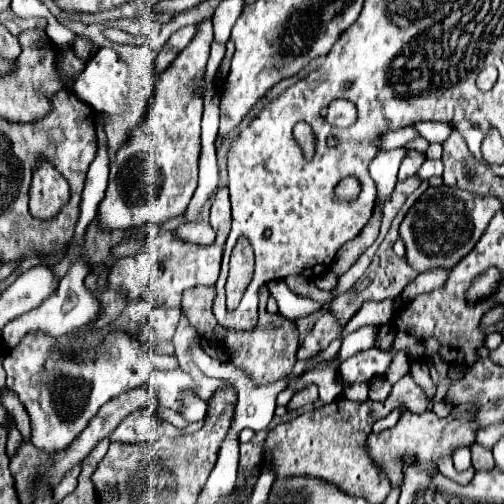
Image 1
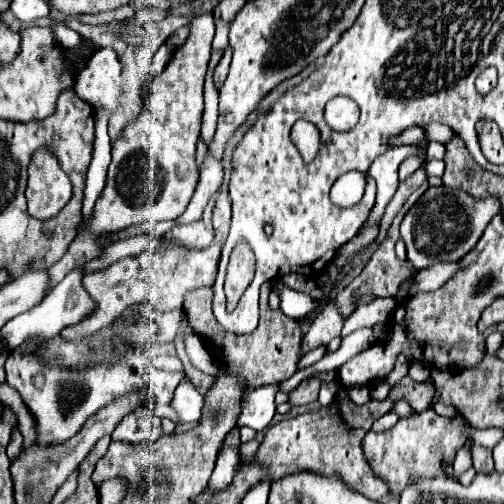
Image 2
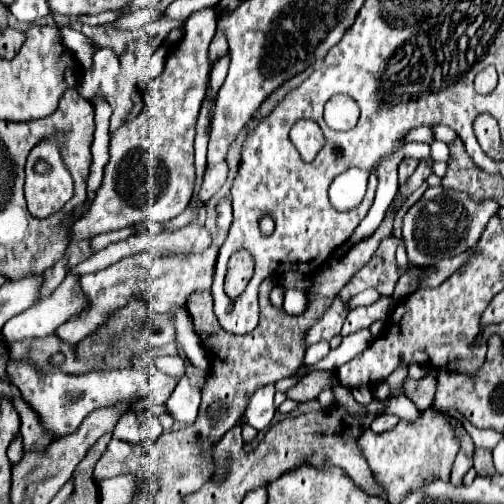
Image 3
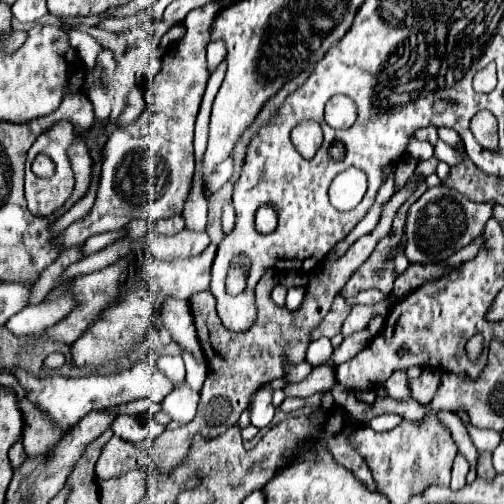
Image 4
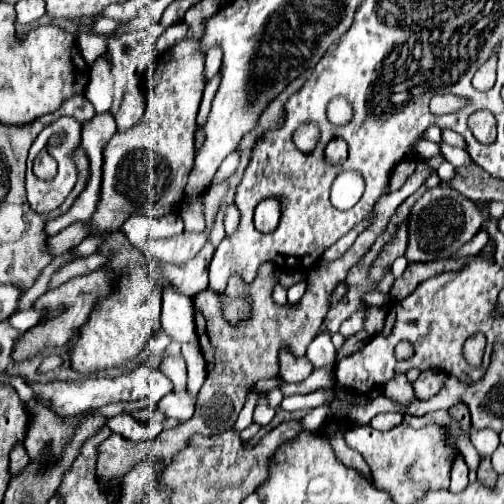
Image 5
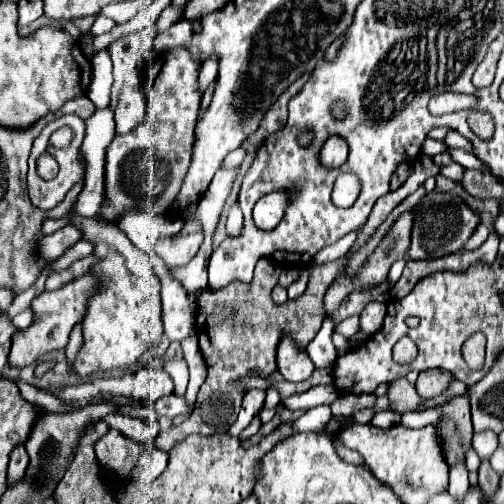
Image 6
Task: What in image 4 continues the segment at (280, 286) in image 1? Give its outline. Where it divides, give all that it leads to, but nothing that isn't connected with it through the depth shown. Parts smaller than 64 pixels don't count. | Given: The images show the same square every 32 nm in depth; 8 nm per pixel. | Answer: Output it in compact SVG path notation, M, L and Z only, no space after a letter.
M298 287L290 288L287 291L286 295L286 308L288 310L298 310L298 306L300 306L300 302L302 302L302 298L305 295L305 288Z

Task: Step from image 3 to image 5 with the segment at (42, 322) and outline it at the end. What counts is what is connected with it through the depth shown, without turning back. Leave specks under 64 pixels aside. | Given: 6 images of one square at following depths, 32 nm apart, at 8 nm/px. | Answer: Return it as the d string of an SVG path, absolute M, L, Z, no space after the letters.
M34 308L16 312L14 316L10 316L10 324L12 324L20 334L24 334L26 330L30 330L32 326L36 326L36 324L42 322L42 320L44 320L44 312L38 312L38 310L34 310Z

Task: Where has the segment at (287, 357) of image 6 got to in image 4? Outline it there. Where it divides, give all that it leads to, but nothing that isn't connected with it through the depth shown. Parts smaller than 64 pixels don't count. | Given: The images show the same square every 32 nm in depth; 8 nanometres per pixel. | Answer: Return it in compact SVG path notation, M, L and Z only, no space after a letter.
M288 360L284 362L284 378L290 380L290 382L300 382L300 380L304 380L310 372L312 372L312 366L310 366L306 360L302 360L300 364L290 364Z

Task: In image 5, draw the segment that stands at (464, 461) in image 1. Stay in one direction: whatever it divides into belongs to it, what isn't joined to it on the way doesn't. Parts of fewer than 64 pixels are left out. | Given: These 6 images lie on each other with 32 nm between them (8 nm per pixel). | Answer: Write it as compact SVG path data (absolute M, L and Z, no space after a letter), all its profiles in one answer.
M456 458L456 462L452 464L452 474L450 474L450 492L452 494L460 494L464 492L464 488L468 486L468 468L466 462L462 458Z

